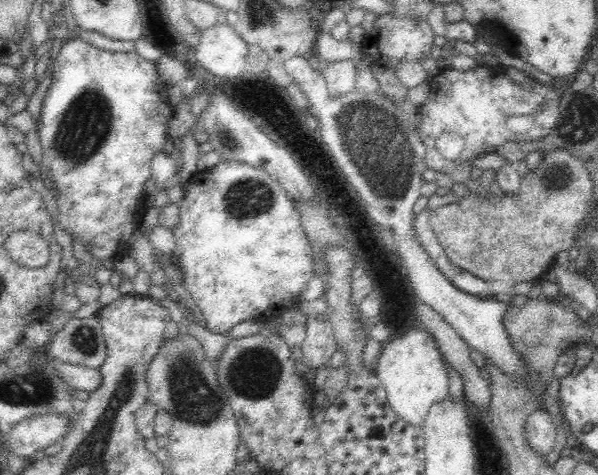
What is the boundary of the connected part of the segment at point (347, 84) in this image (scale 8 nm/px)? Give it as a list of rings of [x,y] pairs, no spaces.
[[[343,59],[340,61],[329,62],[322,71],[325,77],[328,92],[331,97],[342,97],[345,93],[357,88],[356,86],[356,60]]]

